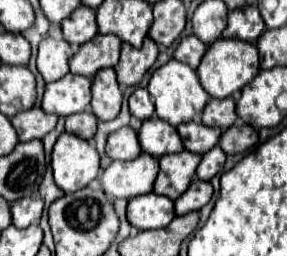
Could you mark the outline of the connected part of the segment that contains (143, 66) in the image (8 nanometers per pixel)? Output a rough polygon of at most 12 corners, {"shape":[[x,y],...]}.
{"shape":[[123,43],[113,67],[119,85],[137,85],[157,59],[157,43]]}

